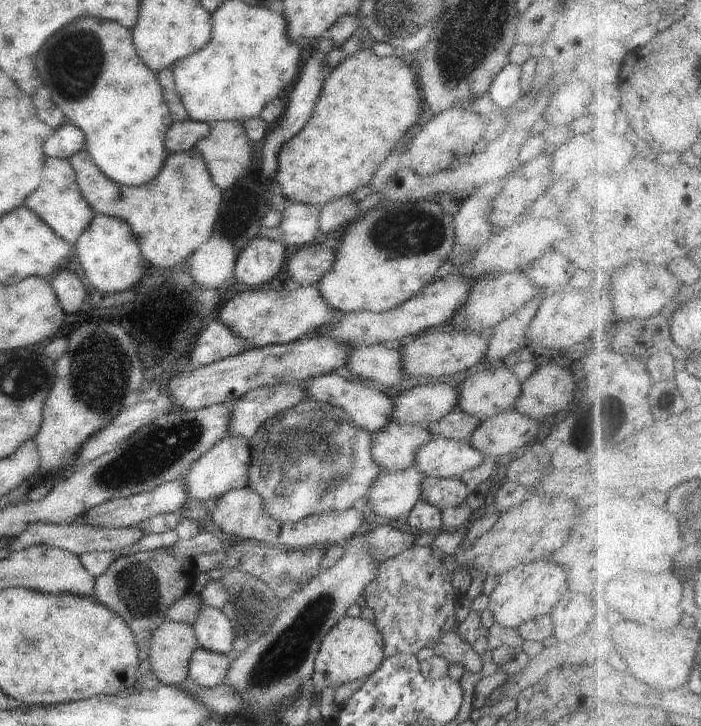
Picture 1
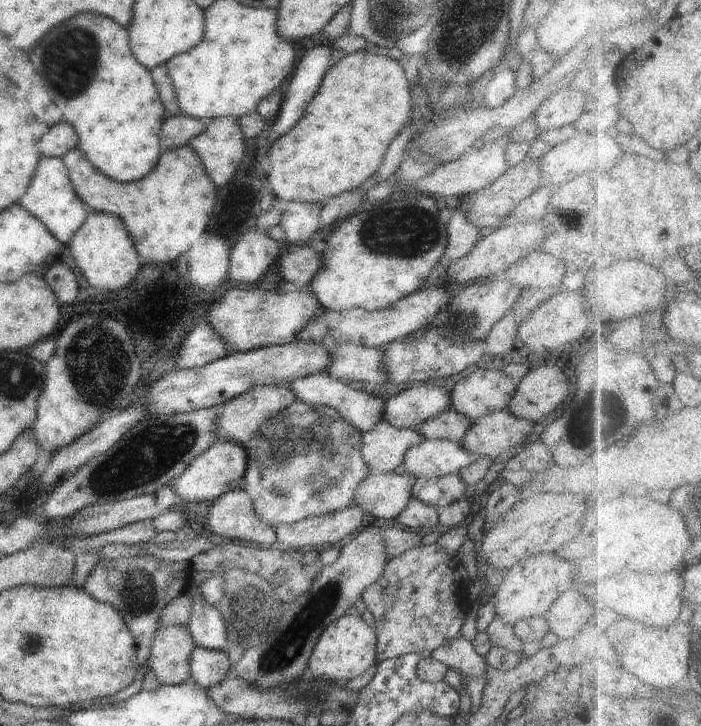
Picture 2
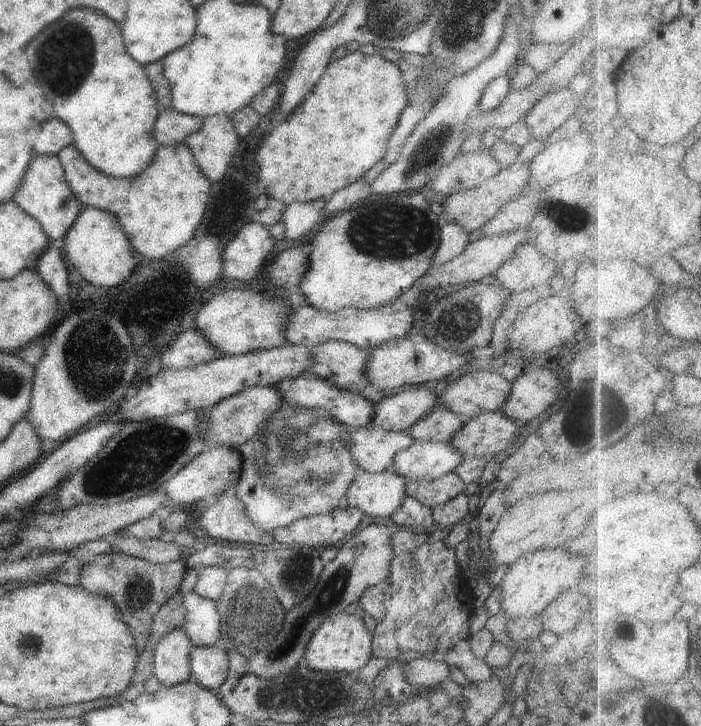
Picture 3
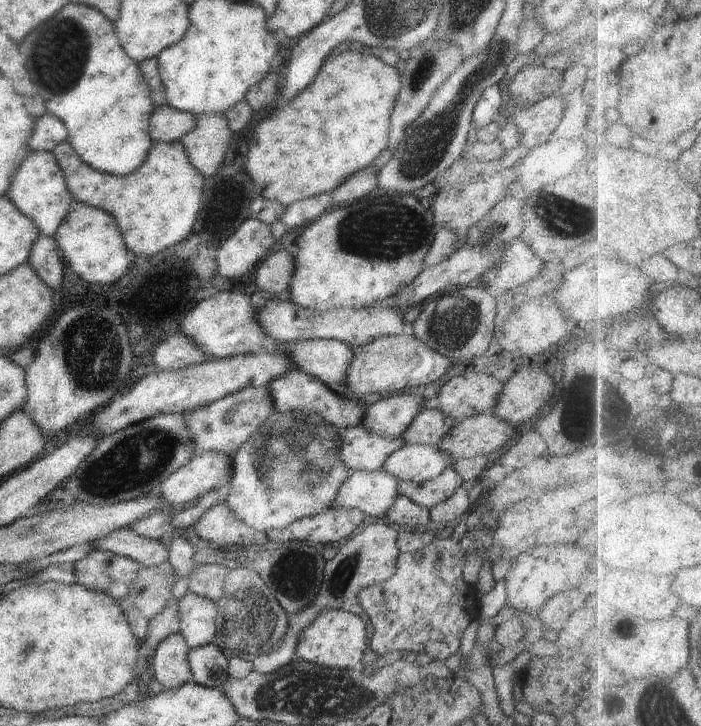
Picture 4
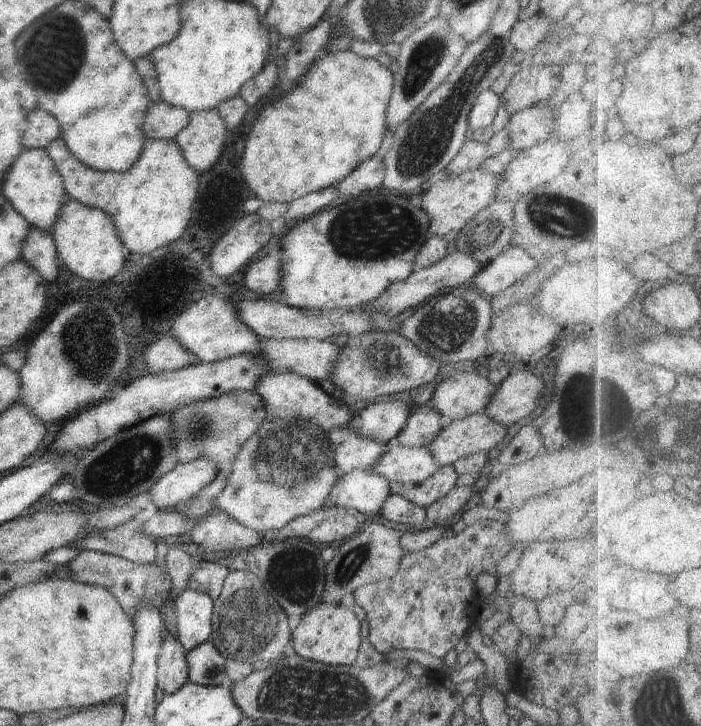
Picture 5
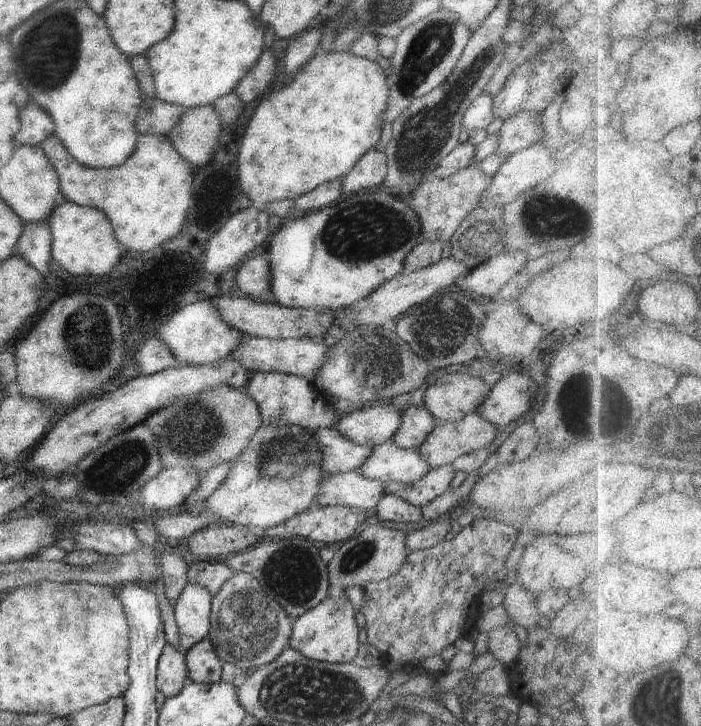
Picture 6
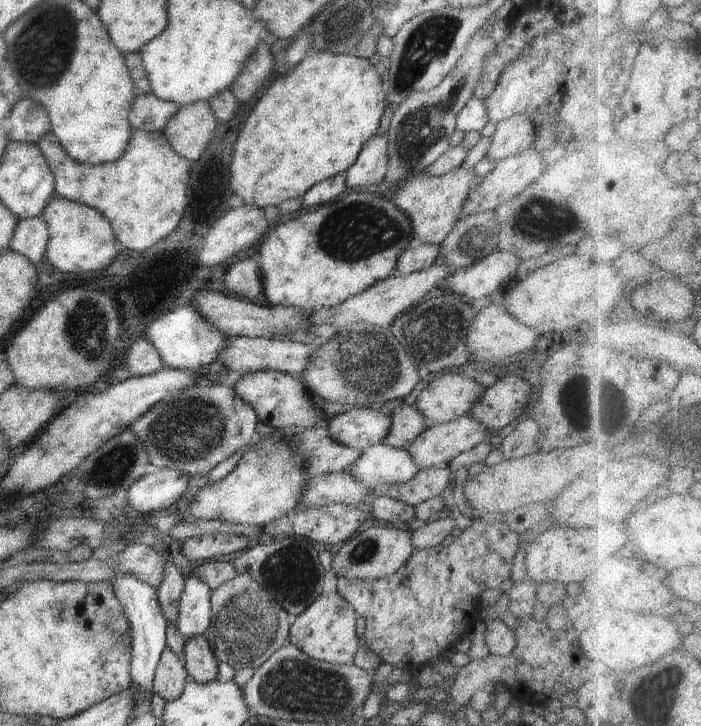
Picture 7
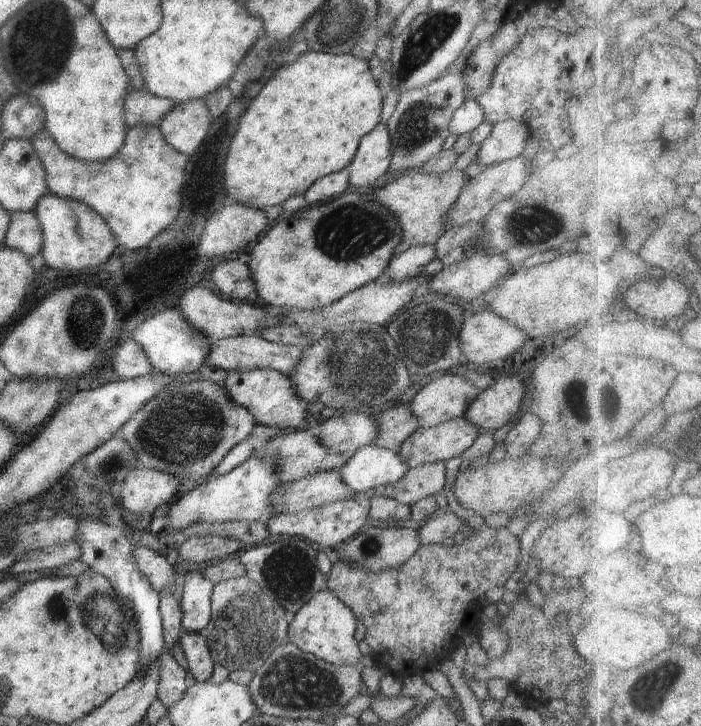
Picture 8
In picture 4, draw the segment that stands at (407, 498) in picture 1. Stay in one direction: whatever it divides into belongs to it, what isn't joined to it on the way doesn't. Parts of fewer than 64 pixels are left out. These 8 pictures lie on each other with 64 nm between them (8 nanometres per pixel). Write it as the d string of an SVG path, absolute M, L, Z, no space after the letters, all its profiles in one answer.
M353 471L349 480L342 484L334 500L333 507L345 507L360 510L364 515L382 516L388 513L395 504L399 482L394 476L385 471Z

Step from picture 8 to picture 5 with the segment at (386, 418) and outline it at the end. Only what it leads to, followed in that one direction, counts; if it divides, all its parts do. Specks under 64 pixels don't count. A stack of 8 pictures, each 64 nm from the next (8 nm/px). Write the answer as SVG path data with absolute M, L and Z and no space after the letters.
M429 404L414 406L402 428L402 432L395 437L402 446L414 448L428 447L432 438L446 426L450 426L450 418L438 414Z

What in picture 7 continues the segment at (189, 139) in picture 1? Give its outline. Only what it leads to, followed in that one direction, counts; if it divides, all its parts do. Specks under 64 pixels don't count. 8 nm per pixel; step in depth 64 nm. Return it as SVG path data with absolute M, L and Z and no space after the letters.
M152 93L136 94L130 106L128 122L133 131L164 131L166 122L180 110L179 105L159 99Z

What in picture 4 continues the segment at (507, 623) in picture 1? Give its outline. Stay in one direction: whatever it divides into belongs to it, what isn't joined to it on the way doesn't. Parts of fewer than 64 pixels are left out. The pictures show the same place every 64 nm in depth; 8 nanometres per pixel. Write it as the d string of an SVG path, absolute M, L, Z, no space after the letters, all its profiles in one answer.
M542 545L534 546L523 554L520 554L513 561L511 570L503 579L507 591L507 606L516 609L518 613L528 611L535 614L536 610L540 610L544 606L546 600L552 598L552 594L560 594L566 590L572 590L574 586L578 586L580 578L582 578L582 570L586 568L588 562L588 552L584 552L582 548L576 545L556 545L558 548L542 548Z

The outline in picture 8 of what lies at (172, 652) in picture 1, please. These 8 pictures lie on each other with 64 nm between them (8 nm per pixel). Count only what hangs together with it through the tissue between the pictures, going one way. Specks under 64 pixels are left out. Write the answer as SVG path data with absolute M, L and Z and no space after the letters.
M163 651L159 658L160 680L158 680L157 699L166 708L170 708L186 694L191 680L171 652Z

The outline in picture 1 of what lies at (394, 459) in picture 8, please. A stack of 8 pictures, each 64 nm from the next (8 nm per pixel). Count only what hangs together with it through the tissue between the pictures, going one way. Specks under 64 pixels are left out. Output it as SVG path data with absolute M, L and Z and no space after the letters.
M439 436L416 450L412 467L427 477L460 477L463 472L476 468L486 459L469 442Z

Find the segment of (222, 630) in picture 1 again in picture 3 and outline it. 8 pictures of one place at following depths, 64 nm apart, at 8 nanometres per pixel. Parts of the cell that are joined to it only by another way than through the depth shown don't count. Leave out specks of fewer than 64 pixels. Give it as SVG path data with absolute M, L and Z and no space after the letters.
M195 591L184 594L186 610L183 630L195 647L218 646L221 641L221 619L217 602L201 598Z

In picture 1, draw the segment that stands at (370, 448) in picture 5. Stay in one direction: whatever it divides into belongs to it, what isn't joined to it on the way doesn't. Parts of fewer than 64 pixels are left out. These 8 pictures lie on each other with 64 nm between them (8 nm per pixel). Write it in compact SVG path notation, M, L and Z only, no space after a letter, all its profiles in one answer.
M390 420L384 428L372 432L372 458L381 471L406 470L414 464L416 450L434 437L427 426L410 426Z

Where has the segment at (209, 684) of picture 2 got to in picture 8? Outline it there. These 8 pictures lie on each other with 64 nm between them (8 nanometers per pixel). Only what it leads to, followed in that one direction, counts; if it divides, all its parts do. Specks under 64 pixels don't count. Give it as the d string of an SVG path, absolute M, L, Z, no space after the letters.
M183 632L179 638L188 662L188 670L194 681L208 681L214 670L214 660L210 656L203 633Z

